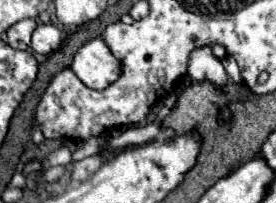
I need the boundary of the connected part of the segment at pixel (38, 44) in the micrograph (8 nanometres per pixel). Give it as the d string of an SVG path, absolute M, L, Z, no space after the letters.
M39 24L33 32L31 50L37 54L51 54L61 46L61 32L53 24Z

